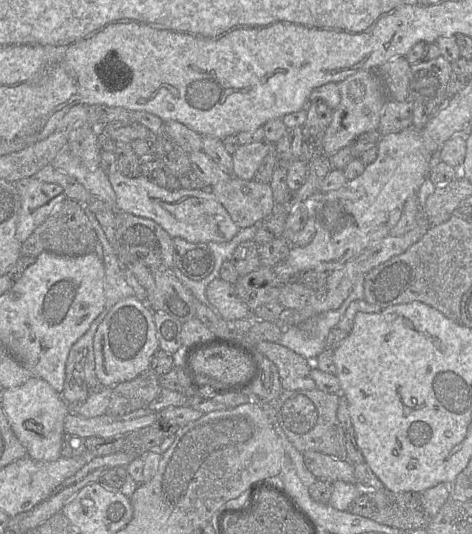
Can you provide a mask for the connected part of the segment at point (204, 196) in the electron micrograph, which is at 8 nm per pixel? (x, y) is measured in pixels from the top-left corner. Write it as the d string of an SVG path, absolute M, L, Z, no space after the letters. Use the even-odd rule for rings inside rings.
M119 171L108 174L108 179L116 194L116 212L151 219L172 238L179 237L191 243L224 243L232 240L240 229L225 207L207 188L167 190L143 175L129 178Z

